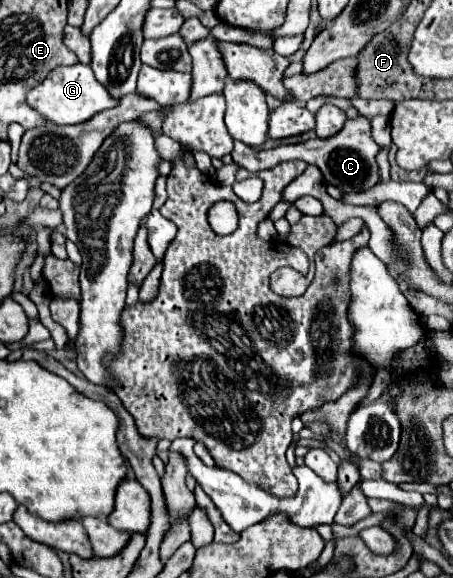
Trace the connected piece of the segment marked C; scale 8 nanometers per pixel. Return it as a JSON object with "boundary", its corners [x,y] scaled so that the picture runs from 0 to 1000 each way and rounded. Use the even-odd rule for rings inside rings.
{"boundary":[[[790,199],[781,206],[768,206],[764,216],[755,220],[755,227],[746,234],[737,234],[733,240],[689,240],[689,244],[658,247],[658,251],[618,251],[596,261],[570,261],[530,244],[517,244],[512,275],[517,275],[517,282],[525,282],[525,289],[547,292],[547,296],[600,292],[605,285],[614,285],[623,279],[667,275],[684,285],[698,285],[711,296],[720,317],[746,324],[759,334],[786,334],[786,330],[808,330],[839,313],[839,296],[834,296],[834,282],[830,282],[834,261],[839,261],[839,254],[830,254],[826,240],[817,234],[817,206],[804,199]]]}

